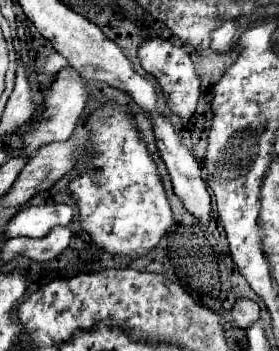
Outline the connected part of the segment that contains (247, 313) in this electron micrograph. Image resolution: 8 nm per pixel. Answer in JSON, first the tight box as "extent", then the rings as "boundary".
{"extent":[233,300,259,328],"boundary":[[[239,300],[233,308],[233,318],[237,318],[239,328],[247,328],[251,320],[259,318],[259,306],[253,300]]]}

